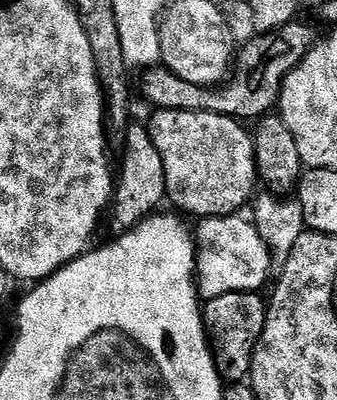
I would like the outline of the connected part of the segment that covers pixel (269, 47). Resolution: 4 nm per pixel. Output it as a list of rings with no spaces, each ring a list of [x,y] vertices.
[[[294,19],[282,29],[276,29],[273,33],[262,33],[254,36],[254,38],[254,41],[247,42],[242,49],[240,46],[239,52],[236,54],[235,73],[237,69],[237,77],[230,76],[220,87],[206,87],[195,83],[187,83],[183,79],[179,79],[179,75],[175,75],[169,69],[154,67],[146,69],[140,74],[141,93],[153,104],[152,108],[154,110],[211,111],[215,115],[227,115],[238,119],[246,119],[245,117],[260,119],[272,114],[278,108],[281,100],[281,88],[287,75],[306,57],[309,50],[317,44],[319,34],[311,26],[304,25],[301,19]]]

